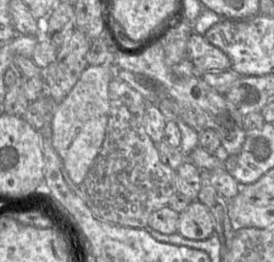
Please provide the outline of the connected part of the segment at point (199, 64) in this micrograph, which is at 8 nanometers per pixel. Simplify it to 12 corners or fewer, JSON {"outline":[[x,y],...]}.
{"outline":[[195,31],[187,57],[198,71],[231,68],[227,54]]}

